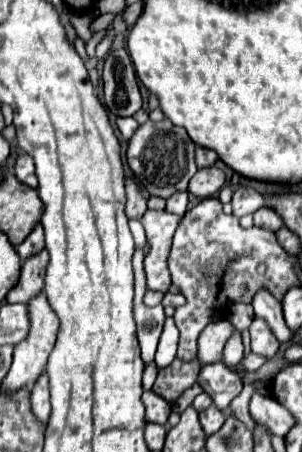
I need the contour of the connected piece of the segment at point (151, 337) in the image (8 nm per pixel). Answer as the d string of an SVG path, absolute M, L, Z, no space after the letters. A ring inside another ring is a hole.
M135 249L132 265L134 274L136 274L136 290L134 290L134 318L136 318L136 326L138 326L138 340L140 340L140 352L142 352L142 360L144 360L144 390L150 390L158 368L154 364L154 352L158 346L158 338L160 338L164 326L164 307L158 306L148 308L144 306L142 298L146 292L146 276L142 272L142 260L144 260L143 249Z

